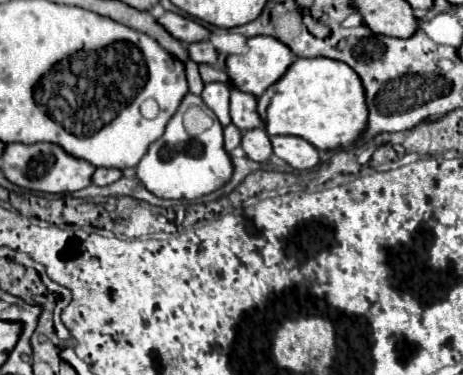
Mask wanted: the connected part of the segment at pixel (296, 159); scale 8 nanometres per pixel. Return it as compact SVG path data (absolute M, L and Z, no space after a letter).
M271 136L273 152L297 170L311 170L319 162L319 150L299 136Z

